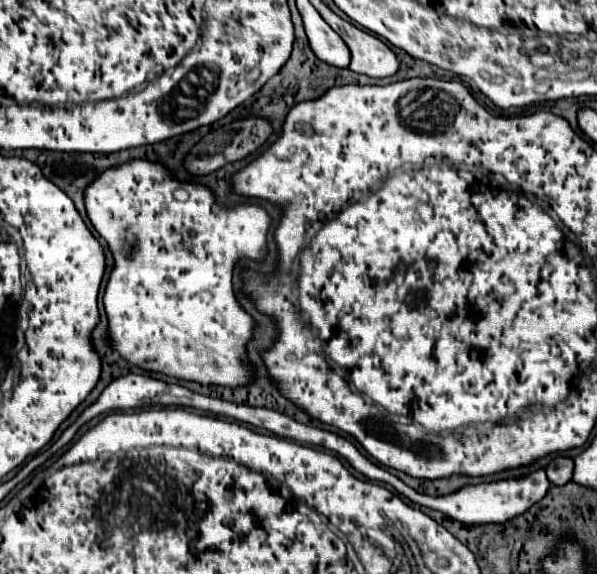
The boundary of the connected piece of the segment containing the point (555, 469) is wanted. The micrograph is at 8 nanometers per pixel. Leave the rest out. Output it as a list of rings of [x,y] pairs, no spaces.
[[[556,457],[548,467],[546,467],[546,475],[548,475],[548,481],[552,485],[566,485],[570,479],[572,479],[572,459],[566,459],[566,457]]]

